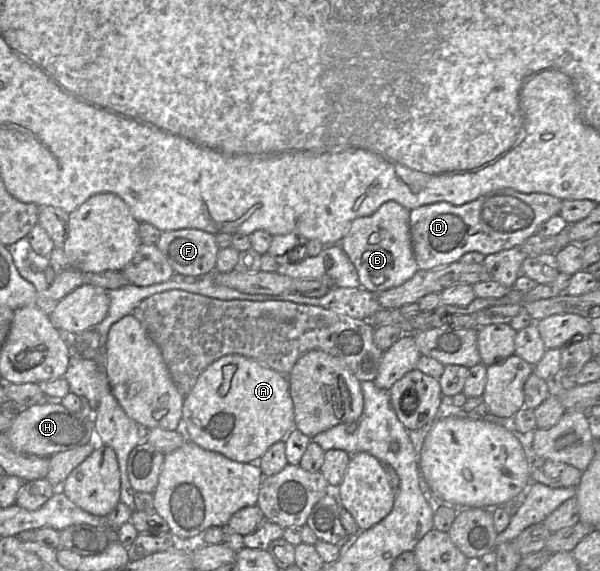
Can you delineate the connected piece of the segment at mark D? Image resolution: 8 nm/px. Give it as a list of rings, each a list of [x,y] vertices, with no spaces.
[[[499,189],[461,206],[437,202],[410,210],[410,233],[418,268],[442,267],[469,252],[486,256],[521,246],[544,222],[558,215],[561,205],[561,199],[549,194]]]

